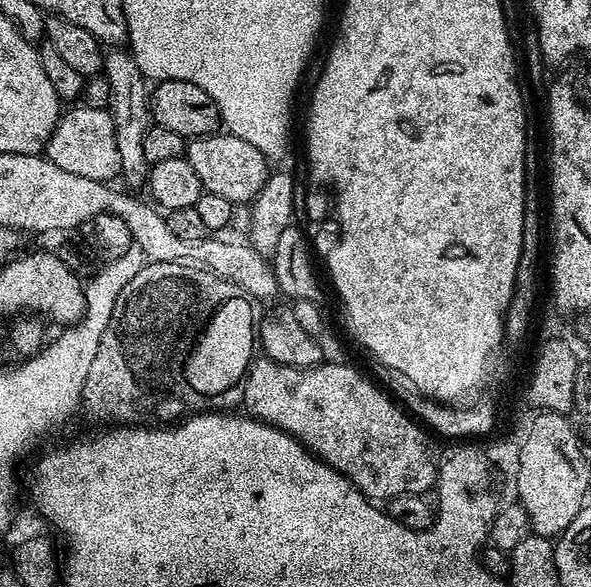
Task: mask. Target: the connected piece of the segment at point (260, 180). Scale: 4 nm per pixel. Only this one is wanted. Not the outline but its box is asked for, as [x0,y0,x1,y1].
[185,133,268,205]

